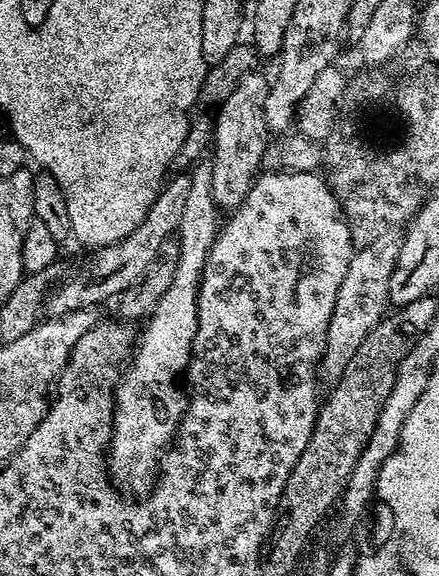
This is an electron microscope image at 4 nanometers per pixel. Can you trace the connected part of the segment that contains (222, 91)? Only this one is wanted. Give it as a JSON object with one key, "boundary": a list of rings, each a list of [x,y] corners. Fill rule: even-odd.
{"boundary":[[[240,41],[226,53],[220,63],[207,68],[204,74],[202,88],[198,91],[198,97],[188,119],[186,136],[183,137],[182,143],[174,155],[174,161],[170,168],[173,174],[187,172],[205,156],[205,153],[211,148],[212,132],[215,131],[215,115],[219,107],[224,103],[226,97],[234,91],[235,86],[238,85],[238,81],[244,75],[259,70],[258,65],[260,62],[262,62],[262,57],[255,44],[248,41]]]}

